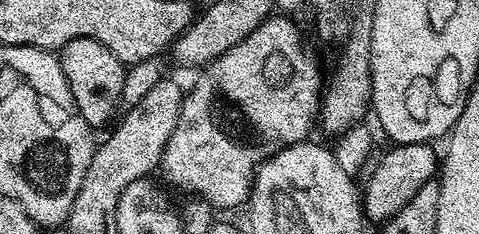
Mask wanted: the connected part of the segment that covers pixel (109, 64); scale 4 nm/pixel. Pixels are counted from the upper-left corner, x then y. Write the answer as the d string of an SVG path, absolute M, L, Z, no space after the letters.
M79 37L67 46L60 48L59 58L63 69L63 77L67 77L67 85L71 85L71 97L75 97L75 105L79 109L83 121L87 121L89 126L94 129L100 129L113 114L115 114L114 116L118 114L121 107L123 77L127 70L126 64L119 62L115 53L111 53L111 49L107 49L107 45L99 45L99 41L87 37Z

